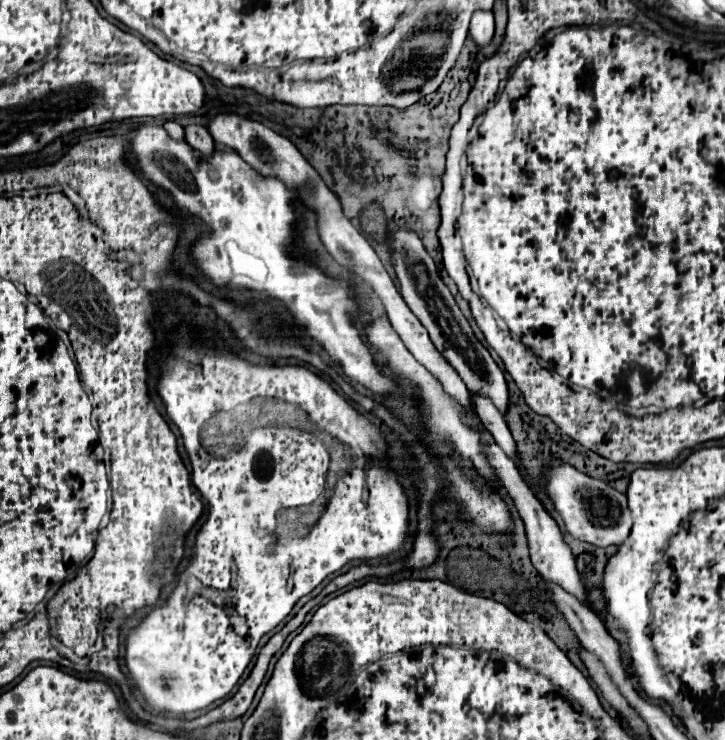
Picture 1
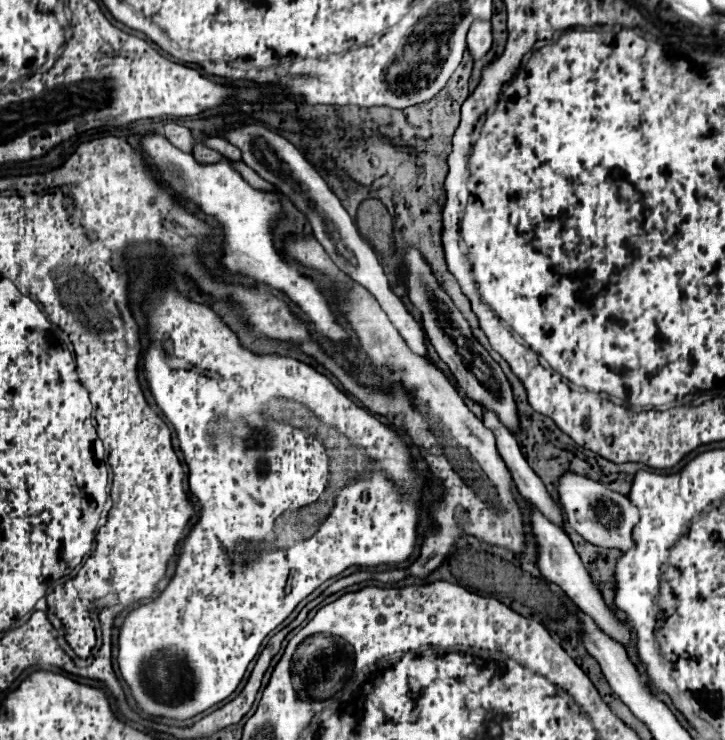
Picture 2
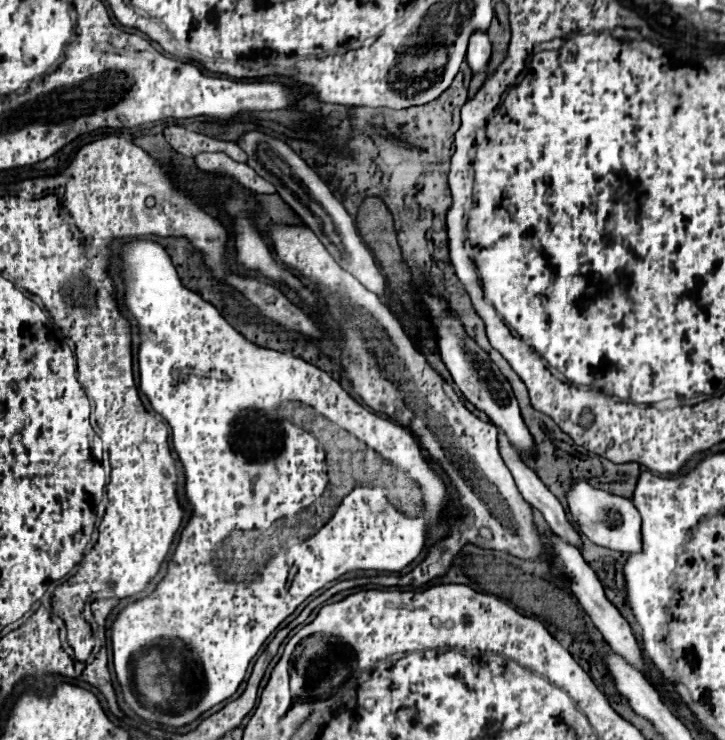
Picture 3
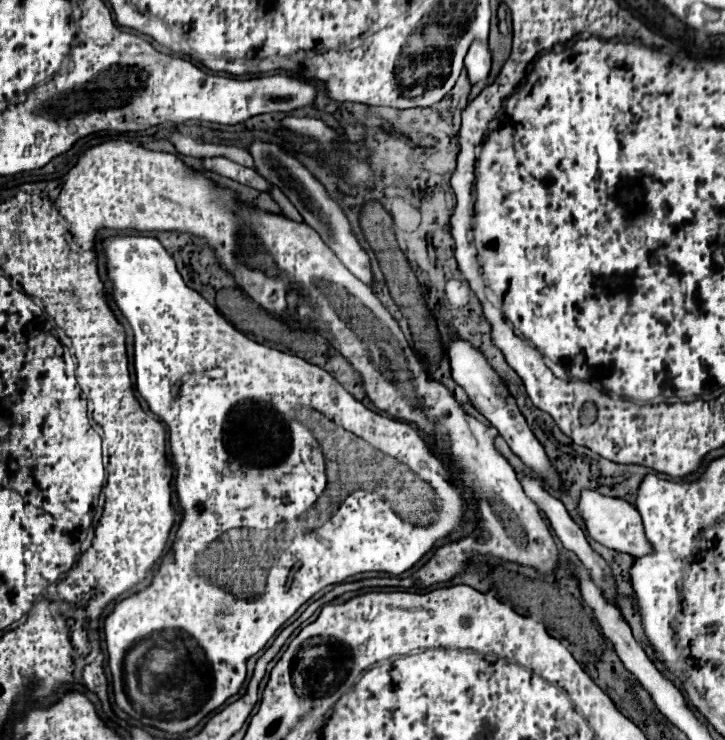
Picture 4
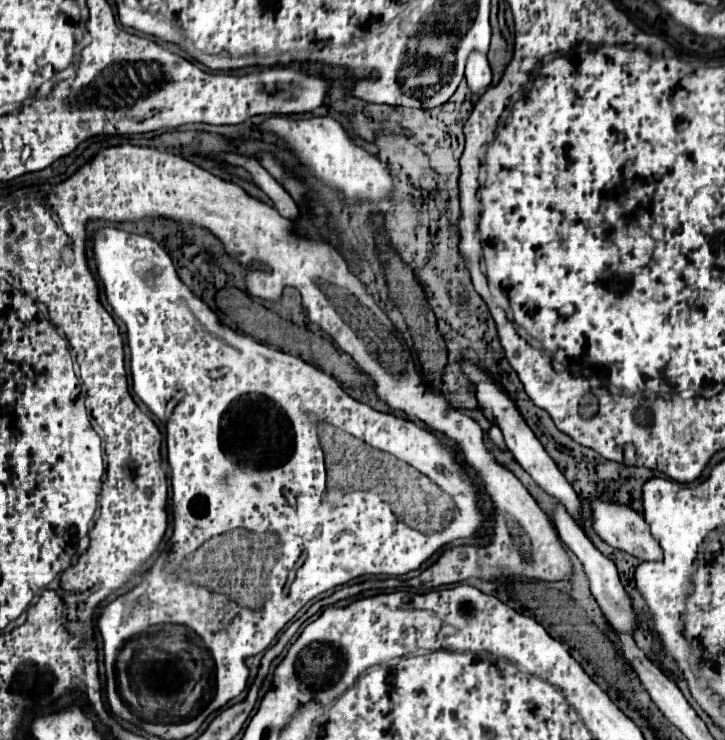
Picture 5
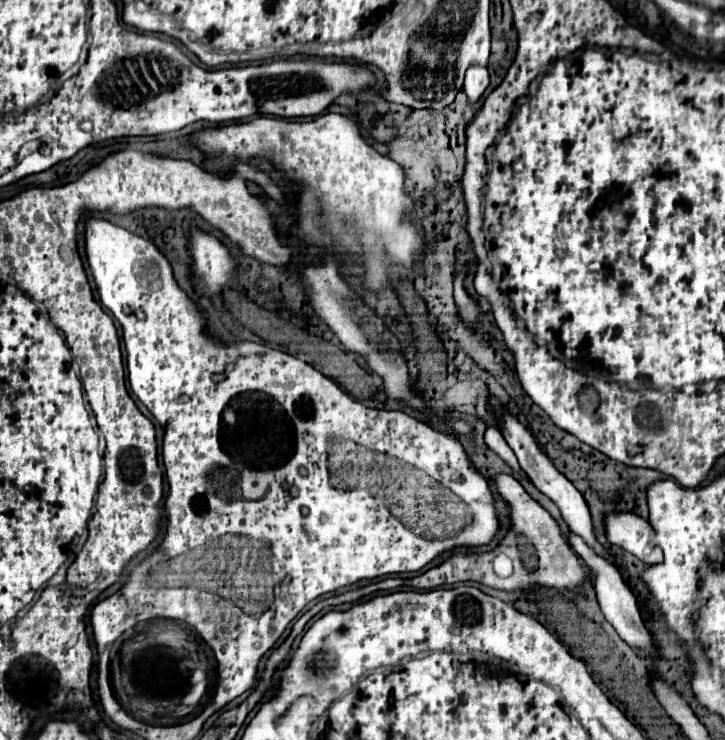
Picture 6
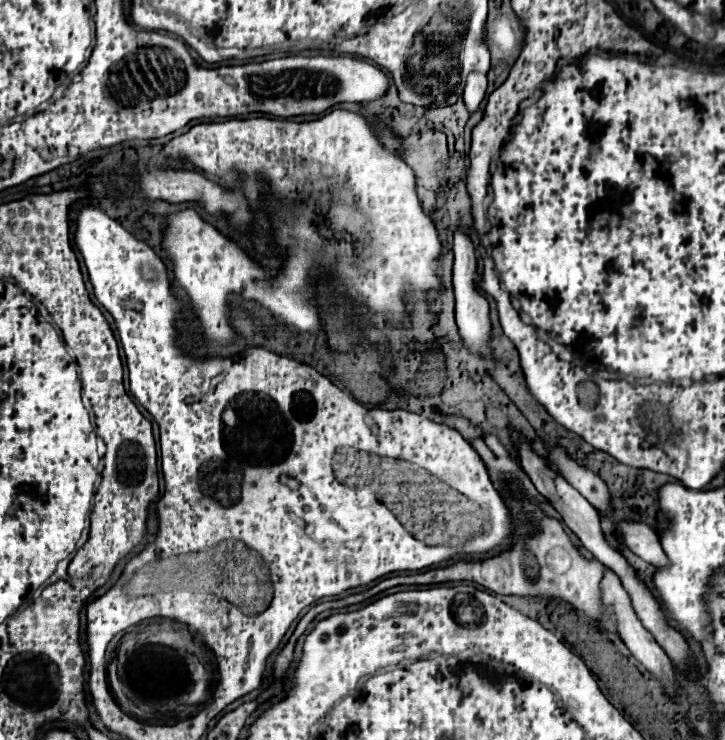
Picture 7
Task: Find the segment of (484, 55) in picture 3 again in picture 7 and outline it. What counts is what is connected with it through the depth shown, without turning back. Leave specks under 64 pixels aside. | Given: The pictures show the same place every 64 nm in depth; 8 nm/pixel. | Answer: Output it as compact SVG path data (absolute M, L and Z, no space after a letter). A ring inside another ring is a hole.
M478 72L468 74L468 84L464 88L464 102L470 112L478 110L478 104L482 102L484 92L486 92L486 84L488 84L486 74L478 74Z

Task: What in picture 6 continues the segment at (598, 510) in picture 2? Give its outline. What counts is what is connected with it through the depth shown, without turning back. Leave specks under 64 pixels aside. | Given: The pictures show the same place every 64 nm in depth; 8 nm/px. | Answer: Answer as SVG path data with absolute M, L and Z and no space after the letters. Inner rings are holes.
M604 512L604 536L646 564L662 562L662 548L652 540L652 526L632 512Z

